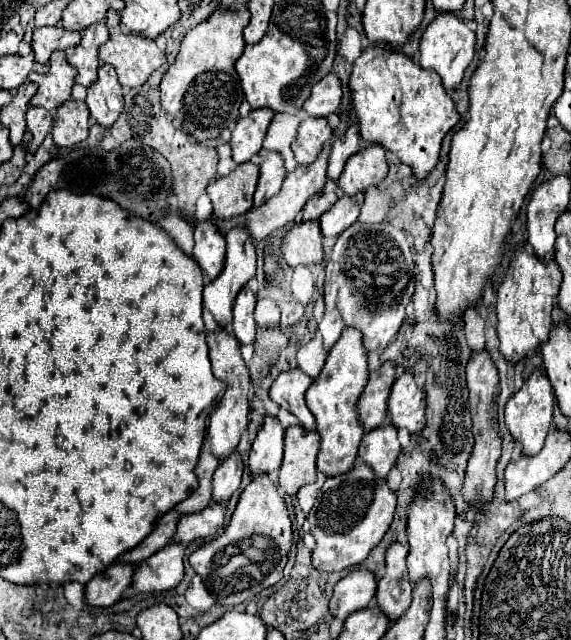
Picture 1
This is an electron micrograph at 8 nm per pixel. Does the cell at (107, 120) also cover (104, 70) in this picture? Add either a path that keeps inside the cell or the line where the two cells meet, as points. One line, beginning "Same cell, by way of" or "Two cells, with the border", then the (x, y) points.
Same cell, by way of (101, 118)

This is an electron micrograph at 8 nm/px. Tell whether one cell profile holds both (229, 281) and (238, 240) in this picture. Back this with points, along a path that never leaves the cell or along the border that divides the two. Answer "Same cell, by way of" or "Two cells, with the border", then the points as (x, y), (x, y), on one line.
Same cell, by way of (233, 260)

